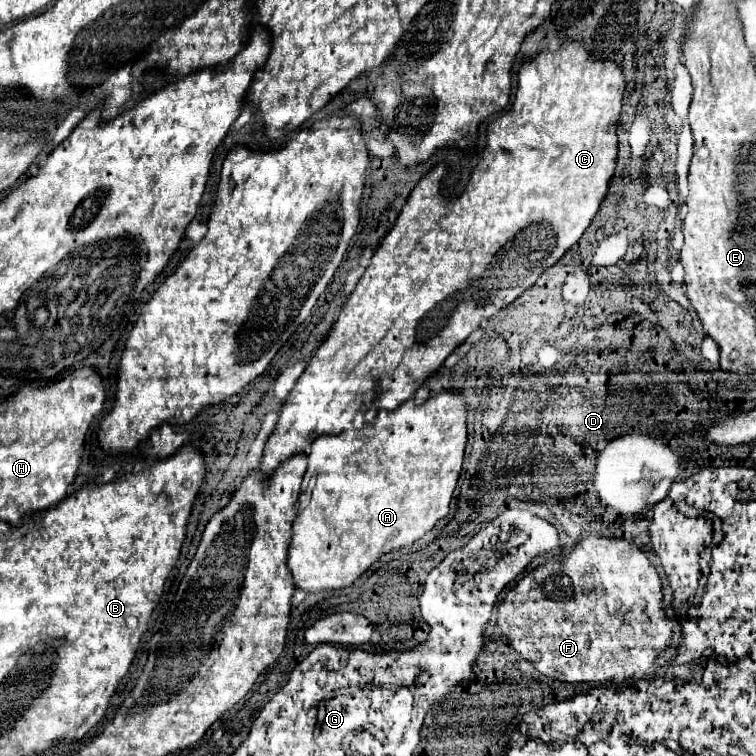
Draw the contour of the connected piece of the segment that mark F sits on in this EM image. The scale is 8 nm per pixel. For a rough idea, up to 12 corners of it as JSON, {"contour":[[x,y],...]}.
{"contour":[[583,533],[523,575],[497,625],[569,683],[653,679],[657,569]]}

